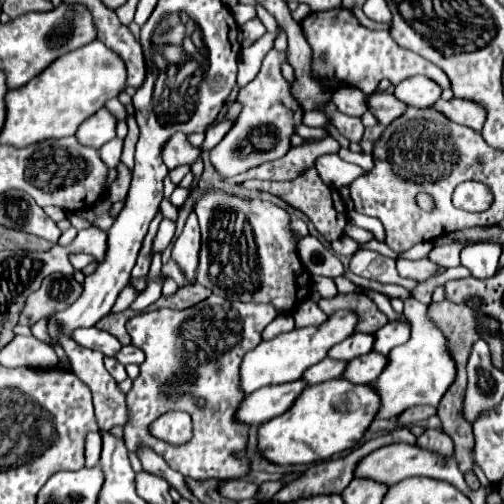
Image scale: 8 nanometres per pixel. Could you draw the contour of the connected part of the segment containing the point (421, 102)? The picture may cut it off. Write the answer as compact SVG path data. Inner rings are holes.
M411 76L395 86L395 96L415 108L429 108L441 98L441 86L427 76Z

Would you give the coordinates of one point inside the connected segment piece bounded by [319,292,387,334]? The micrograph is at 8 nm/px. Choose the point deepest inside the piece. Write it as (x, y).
(371, 318)

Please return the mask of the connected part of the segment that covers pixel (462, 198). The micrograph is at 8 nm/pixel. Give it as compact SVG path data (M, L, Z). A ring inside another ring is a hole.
M463 182L455 188L453 202L467 212L483 212L491 206L491 192L481 182Z

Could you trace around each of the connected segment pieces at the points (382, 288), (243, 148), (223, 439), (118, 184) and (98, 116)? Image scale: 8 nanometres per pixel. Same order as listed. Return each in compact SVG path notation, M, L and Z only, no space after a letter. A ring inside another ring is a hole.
M345 270L343 276L357 284L357 286L371 288L371 290L377 290L381 294L401 298L405 302L403 314L409 318L411 330L413 330L411 338L405 344L395 346L389 352L387 366L383 368L379 378L371 382L371 388L381 398L381 406L379 406L379 410L375 414L375 420L399 416L403 410L407 410L411 406L417 406L417 404L429 404L429 406L437 408L439 400L447 392L449 384L455 380L455 362L451 362L451 358L447 354L447 344L445 344L445 338L443 338L441 330L435 328L435 324L431 324L429 318L427 318L427 306L421 304L419 300L415 300L413 294L407 288L403 288L403 286L379 284L377 281L356 276L350 270Z
M271 48L267 52L267 56L263 58L261 70L255 76L255 80L251 80L247 86L241 88L237 102L241 104L241 112L233 124L233 128L225 134L225 138L209 152L209 162L211 166L217 170L217 174L221 176L237 176L249 168L255 168L267 160L275 160L281 158L283 154L287 154L287 150L291 148L291 136L295 134L295 128L303 122L303 108L301 104L295 100L295 96L291 94L291 86L287 84L287 80L281 74L281 64L287 62L287 50L277 52L275 48Z
M217 294L185 310L159 308L135 314L127 322L127 332L131 344L145 352L145 362L139 366L141 372L127 392L127 448L135 452L137 446L151 446L157 454L163 454L173 470L183 476L195 476L197 480L239 478L249 472L249 462L245 458L249 426L239 426L233 420L235 406L239 406L245 396L239 386L239 364L245 352L261 342L263 328L275 316L273 306L231 302ZM197 400L203 400L203 404ZM171 410L191 414L191 442L173 446L149 432L149 424Z
M119 164L117 170L119 170L119 176L117 176L117 180L115 180L115 182L109 186L109 190L107 190L107 200L111 200L111 202L121 202L121 200L125 200L127 190L129 190L129 182L131 182L129 170L127 170L123 164Z
M101 108L91 118L81 122L81 126L75 132L75 138L81 146L101 148L105 142L115 138L115 124L117 120L111 116L111 112Z

